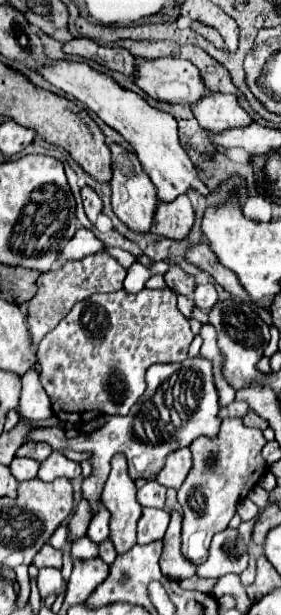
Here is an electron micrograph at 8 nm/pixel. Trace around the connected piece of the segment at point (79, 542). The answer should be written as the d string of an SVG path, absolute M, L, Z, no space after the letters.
M80 537L72 543L70 549L70 557L72 561L88 560L99 556L98 545L94 541L90 541L88 537Z

